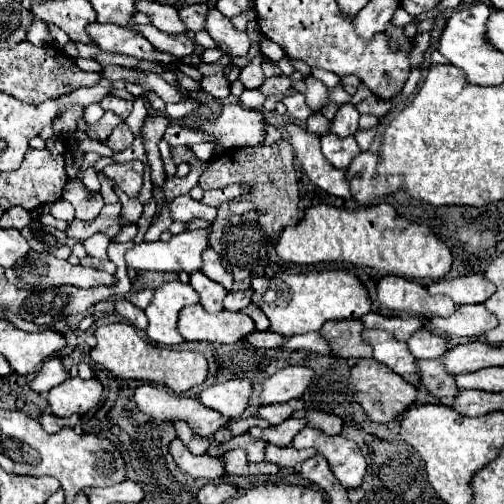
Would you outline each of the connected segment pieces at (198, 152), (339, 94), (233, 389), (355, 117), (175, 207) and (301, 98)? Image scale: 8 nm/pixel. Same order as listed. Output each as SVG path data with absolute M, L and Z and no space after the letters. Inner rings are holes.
M205 142L192 145L191 150L195 154L195 156L199 158L201 161L208 161L213 157L215 147L216 143Z
M338 84L334 88L330 88L329 90L329 99L339 104L348 103L351 99L351 95L349 95L343 88L341 84Z
M231 379L231 381L217 383L217 385L211 385L211 387L203 389L199 393L199 399L205 407L211 407L211 409L219 411L227 419L235 419L247 409L251 389L253 389L253 381Z
M343 105L337 115L333 117L331 125L329 125L329 133L337 135L337 137L347 137L353 135L359 127L359 113L353 105Z
M179 195L179 197L175 197L175 199L171 201L169 209L171 209L171 217L173 217L175 221L181 221L181 223L183 223L183 221L191 221L191 219L195 219L195 217L205 219L205 221L211 223L211 221L215 219L215 213L217 213L215 207L203 205L203 203L195 201L195 199L191 199L191 195Z
M295 93L295 95L287 97L287 99L283 99L283 103L285 103L285 107L287 107L287 113L289 113L293 119L297 119L297 121L305 121L309 115L313 115L311 107L309 107L307 101L305 101L305 95L301 95L301 93Z

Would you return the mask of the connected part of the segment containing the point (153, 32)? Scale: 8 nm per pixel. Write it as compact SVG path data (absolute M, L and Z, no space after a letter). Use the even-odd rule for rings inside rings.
M129 25L129 29L137 29L141 31L157 49L167 51L179 59L193 55L197 51L197 45L193 43L191 37L187 35L169 35L169 33L161 33L157 31L157 27L153 25Z

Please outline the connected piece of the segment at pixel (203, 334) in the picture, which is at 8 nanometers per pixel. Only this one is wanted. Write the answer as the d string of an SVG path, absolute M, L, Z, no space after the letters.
M199 303L189 305L179 315L179 333L187 341L209 343L235 343L255 331L255 323L249 315L237 311L207 313Z

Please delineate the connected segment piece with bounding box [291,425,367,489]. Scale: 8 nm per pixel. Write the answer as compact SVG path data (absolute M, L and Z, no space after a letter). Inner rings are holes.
M307 425L291 443L297 449L313 447L321 455L327 457L335 477L341 481L343 487L353 489L361 485L361 479L367 469L367 459L363 457L361 449L355 441L341 437L341 435L325 435L319 429Z

